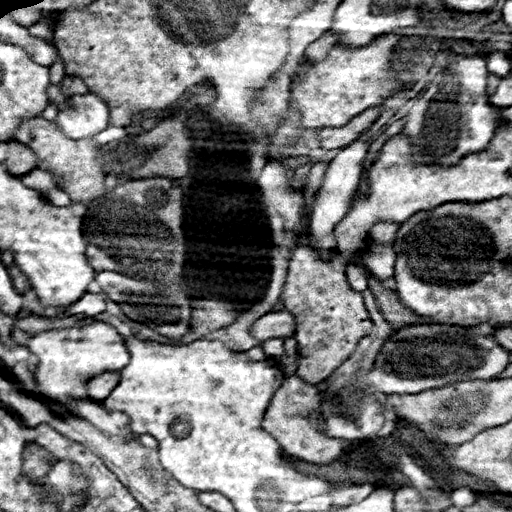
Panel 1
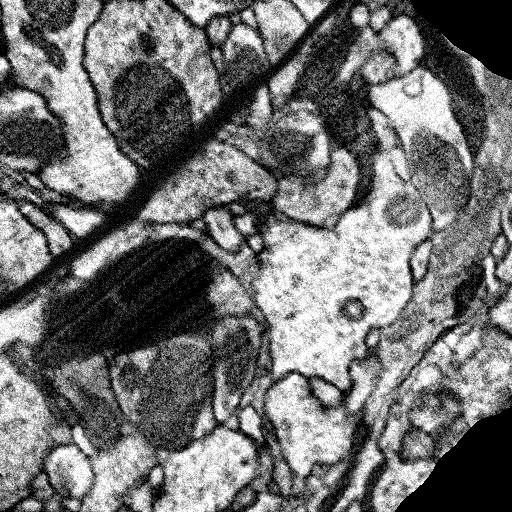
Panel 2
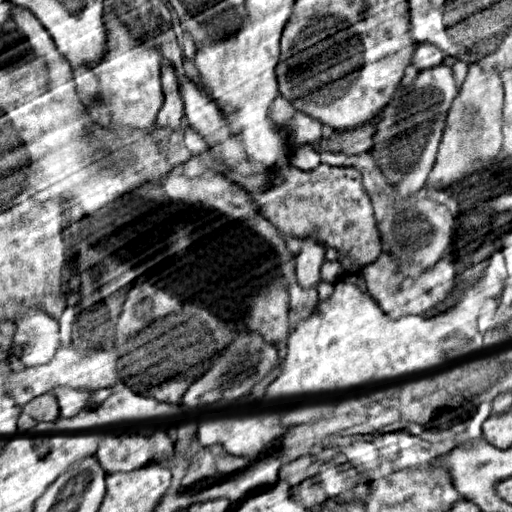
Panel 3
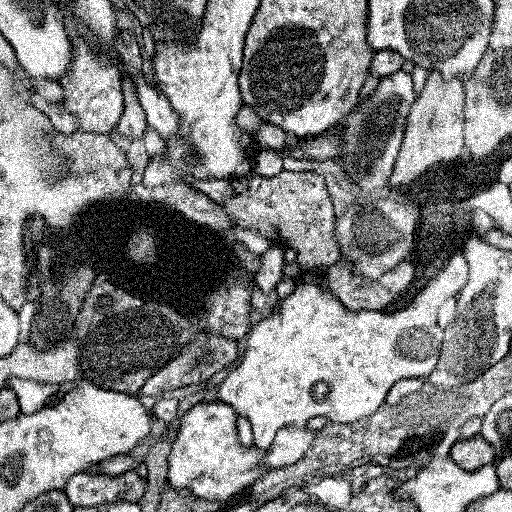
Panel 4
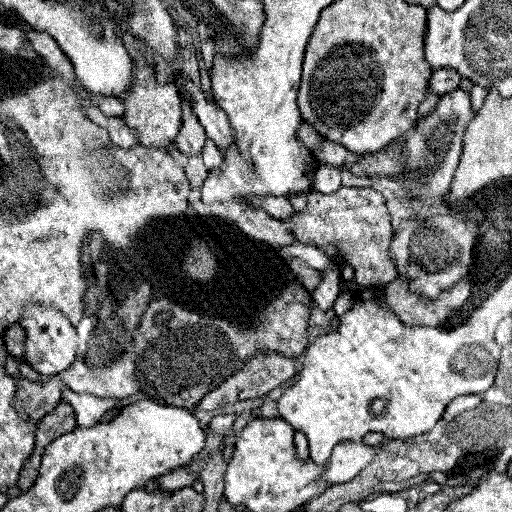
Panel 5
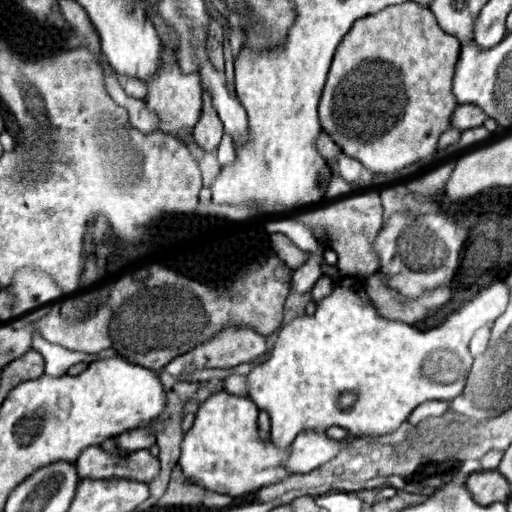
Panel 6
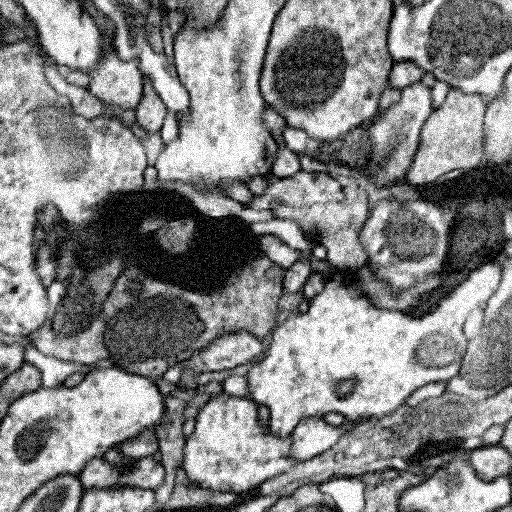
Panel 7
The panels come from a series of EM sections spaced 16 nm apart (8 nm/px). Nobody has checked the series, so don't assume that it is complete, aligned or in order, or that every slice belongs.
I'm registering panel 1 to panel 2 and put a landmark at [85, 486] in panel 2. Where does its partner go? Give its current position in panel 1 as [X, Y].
[65, 127]

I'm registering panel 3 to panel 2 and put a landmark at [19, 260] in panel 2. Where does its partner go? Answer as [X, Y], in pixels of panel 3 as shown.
[128, 103]

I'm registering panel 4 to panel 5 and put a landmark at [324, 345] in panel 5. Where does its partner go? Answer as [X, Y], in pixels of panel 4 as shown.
[266, 328]

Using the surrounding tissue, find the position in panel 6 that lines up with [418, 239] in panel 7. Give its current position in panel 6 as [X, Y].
[430, 252]

